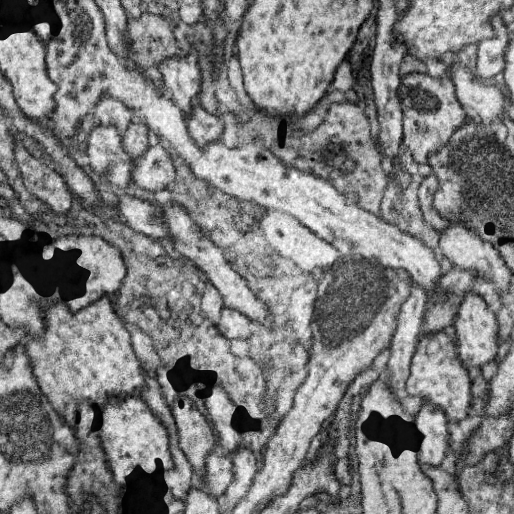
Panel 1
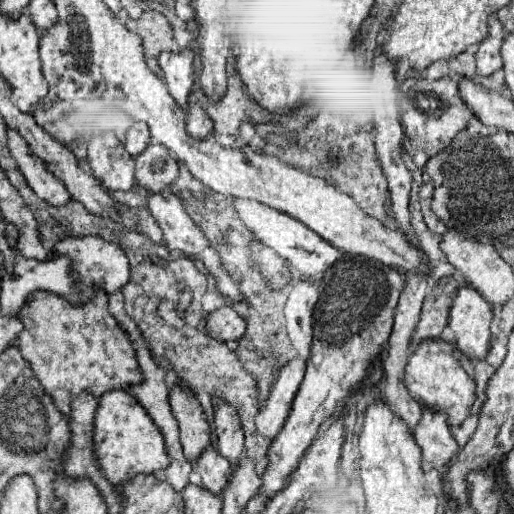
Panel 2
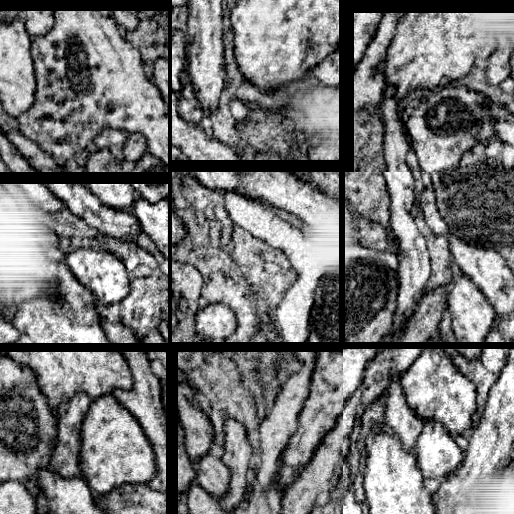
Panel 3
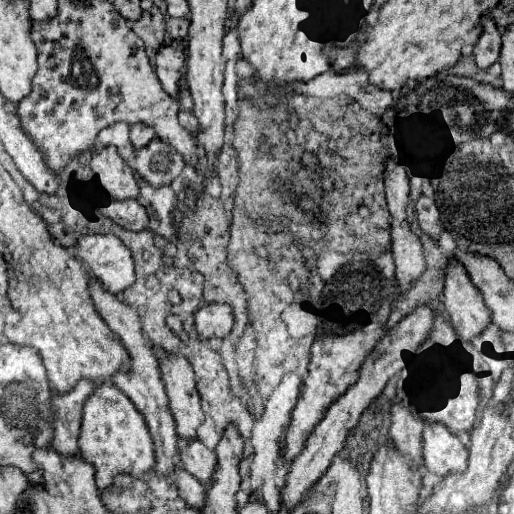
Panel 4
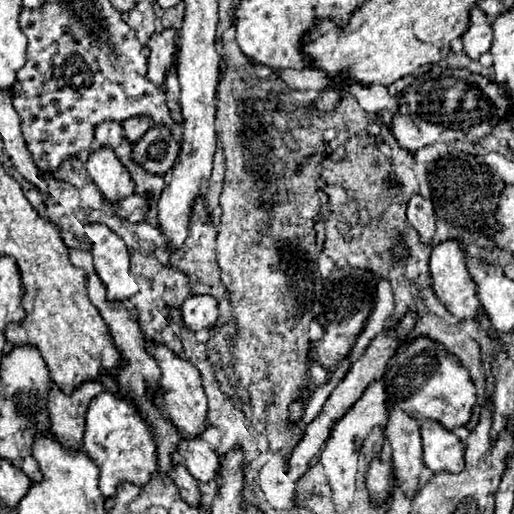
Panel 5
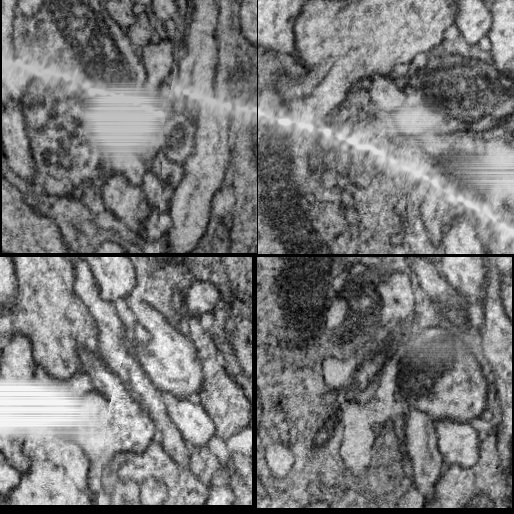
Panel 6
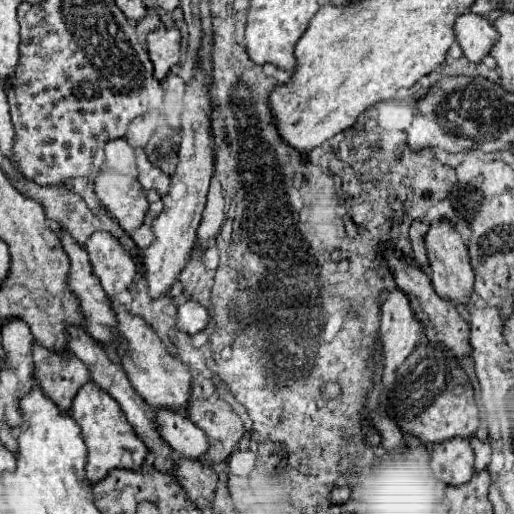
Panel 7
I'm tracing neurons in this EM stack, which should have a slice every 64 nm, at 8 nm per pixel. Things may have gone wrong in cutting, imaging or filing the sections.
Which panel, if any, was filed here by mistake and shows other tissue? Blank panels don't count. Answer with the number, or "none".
none

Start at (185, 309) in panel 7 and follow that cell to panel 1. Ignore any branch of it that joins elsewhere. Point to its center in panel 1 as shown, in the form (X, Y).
(233, 325)

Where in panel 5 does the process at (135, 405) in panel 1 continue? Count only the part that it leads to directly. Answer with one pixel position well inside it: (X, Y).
(116, 438)

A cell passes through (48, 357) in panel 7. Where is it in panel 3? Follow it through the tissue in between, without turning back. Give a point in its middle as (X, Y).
(65, 461)

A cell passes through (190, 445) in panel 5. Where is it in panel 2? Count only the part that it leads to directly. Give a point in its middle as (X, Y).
(212, 466)

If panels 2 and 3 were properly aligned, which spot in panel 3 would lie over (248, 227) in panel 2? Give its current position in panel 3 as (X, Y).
(244, 226)

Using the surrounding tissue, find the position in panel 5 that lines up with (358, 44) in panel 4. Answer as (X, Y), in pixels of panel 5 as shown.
(352, 37)

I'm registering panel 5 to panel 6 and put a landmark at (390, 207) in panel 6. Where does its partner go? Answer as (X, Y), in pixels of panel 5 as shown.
(374, 215)

